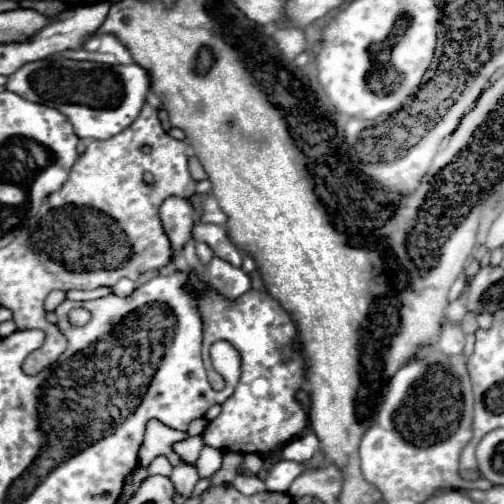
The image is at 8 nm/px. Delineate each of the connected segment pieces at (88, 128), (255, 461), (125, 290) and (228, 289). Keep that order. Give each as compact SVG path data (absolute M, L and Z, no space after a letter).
M34 61L20 67L8 77L8 91L18 93L34 103L56 107L68 115L80 139L110 139L124 131L142 111L146 95L152 91L150 73L144 67L130 65L100 65L90 61Z
M248 453L248 455L244 457L244 461L242 461L242 467L240 467L238 475L244 475L244 477L256 477L258 471L262 469L262 465L264 465L264 461L262 461L258 455Z
M120 279L120 281L112 287L112 293L118 295L118 297L128 297L134 289L136 289L136 283L134 283L134 281L130 281L130 279Z
M214 257L214 261L210 261L206 271L208 271L208 283L228 299L236 299L252 287L248 273L244 273L238 267L232 267L228 261L220 257Z

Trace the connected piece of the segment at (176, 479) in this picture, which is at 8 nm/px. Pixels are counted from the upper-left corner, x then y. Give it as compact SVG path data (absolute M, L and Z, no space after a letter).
M188 463L176 467L174 473L172 473L172 477L170 477L170 481L174 483L176 493L182 495L184 499L190 499L190 497L192 497L192 491L194 491L198 479L200 479L200 477L198 477L198 473L196 473L196 467L194 467L194 465L188 465Z

